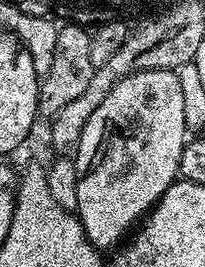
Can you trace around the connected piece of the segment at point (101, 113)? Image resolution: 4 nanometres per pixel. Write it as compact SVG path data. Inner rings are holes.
M172 70L130 72L109 90L109 98L89 114L85 130L73 149L77 178L75 212L89 242L100 250L111 250L126 241L129 233L150 212L179 176L181 150L187 145L189 129L184 115L184 95Z

